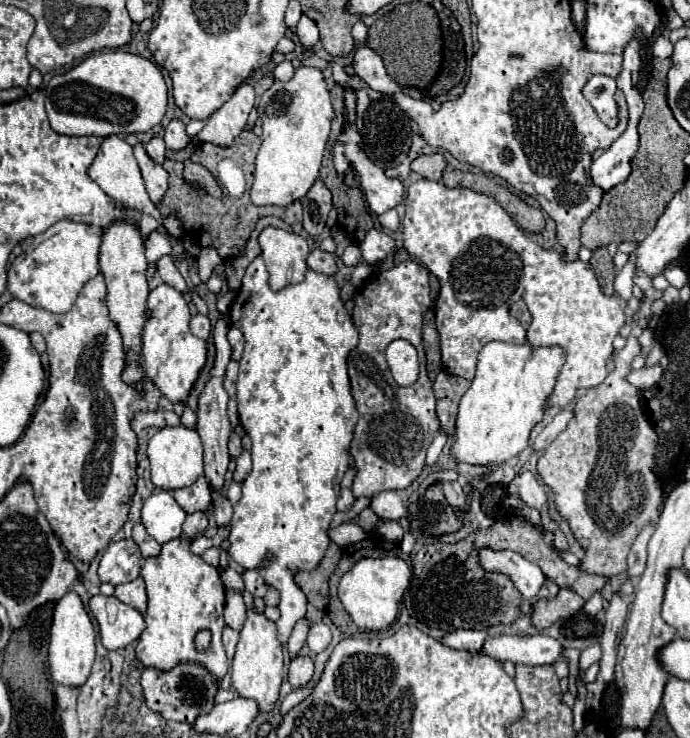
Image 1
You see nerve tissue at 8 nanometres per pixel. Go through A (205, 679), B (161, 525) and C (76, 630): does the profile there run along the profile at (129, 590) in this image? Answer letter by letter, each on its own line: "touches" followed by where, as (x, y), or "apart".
A: apart
B: apart
C: apart

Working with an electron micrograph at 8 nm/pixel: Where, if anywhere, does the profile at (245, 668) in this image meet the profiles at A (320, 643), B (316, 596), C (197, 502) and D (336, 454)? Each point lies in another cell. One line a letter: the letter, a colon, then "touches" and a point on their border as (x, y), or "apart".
A: apart
B: apart
C: apart
D: touches (276, 635)

